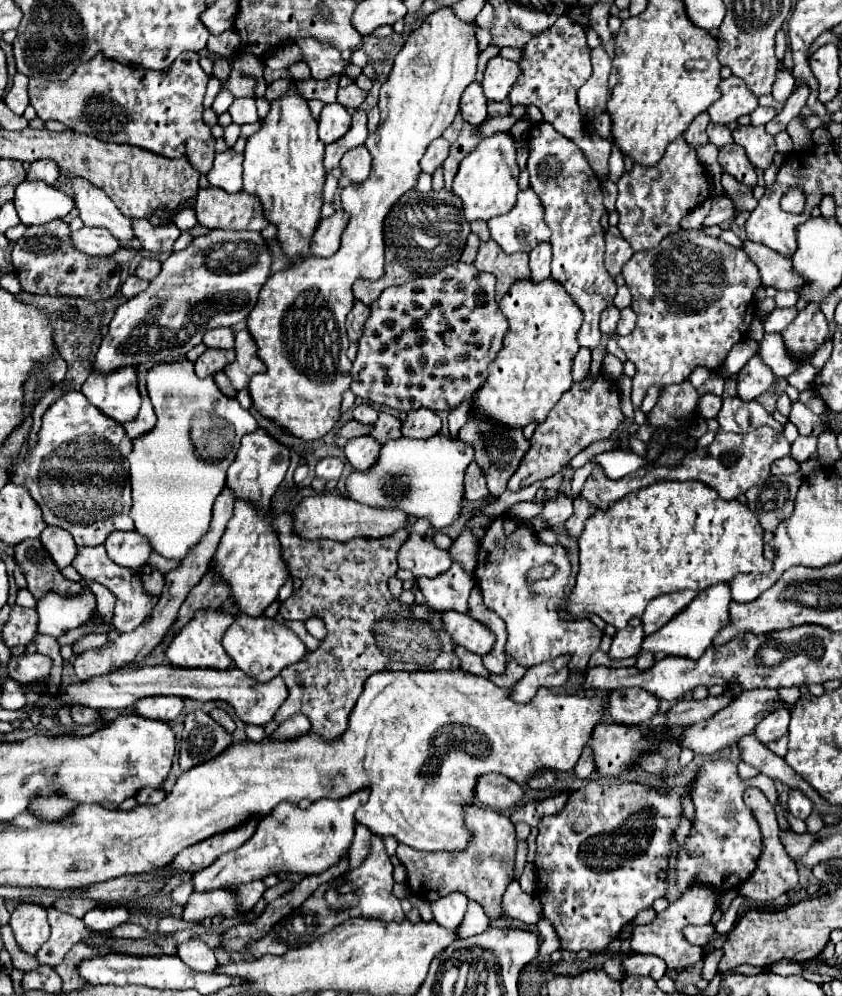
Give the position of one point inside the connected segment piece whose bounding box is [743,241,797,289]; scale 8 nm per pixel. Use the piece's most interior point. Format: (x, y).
(775, 271)

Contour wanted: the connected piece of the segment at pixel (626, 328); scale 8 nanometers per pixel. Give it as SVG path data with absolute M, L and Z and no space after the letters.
M631 307L621 309L621 317L617 323L617 335L629 335L635 329L635 313Z

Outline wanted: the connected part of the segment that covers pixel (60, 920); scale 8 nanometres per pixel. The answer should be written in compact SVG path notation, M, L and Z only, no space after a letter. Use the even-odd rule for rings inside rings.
M49 907L49 925L51 925L51 937L41 945L41 949L35 955L41 965L49 967L57 967L73 945L85 941L91 935L83 919L61 913L53 907Z

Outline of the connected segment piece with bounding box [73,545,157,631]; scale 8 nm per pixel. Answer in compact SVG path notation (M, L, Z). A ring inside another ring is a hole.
M99 545L99 547L79 547L77 551L77 557L73 559L73 567L81 573L83 579L93 579L93 581L99 581L101 585L105 585L117 599L115 603L115 619L113 619L113 625L119 629L119 631L133 631L137 625L141 625L145 621L145 617L151 613L153 605L157 603L155 599L151 599L143 587L141 587L141 573L137 571L131 571L131 569L125 569L117 563L113 563L107 553L105 553L105 547Z

